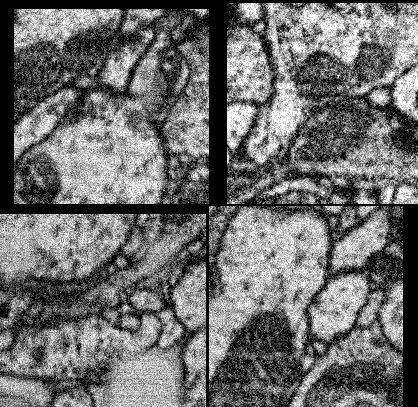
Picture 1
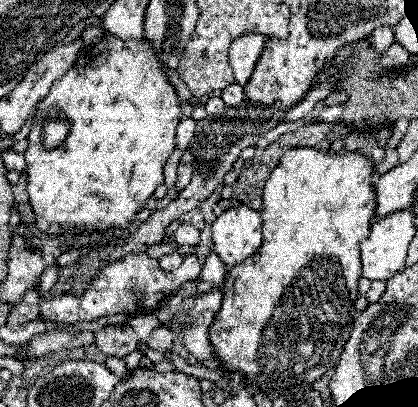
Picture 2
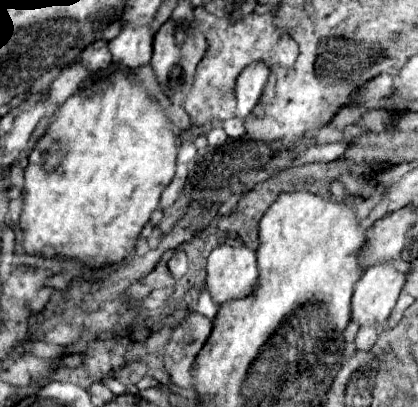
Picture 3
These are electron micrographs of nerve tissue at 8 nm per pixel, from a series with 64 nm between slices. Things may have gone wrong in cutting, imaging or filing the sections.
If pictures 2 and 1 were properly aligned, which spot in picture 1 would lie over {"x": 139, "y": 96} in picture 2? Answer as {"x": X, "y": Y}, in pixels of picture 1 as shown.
{"x": 122, "y": 160}

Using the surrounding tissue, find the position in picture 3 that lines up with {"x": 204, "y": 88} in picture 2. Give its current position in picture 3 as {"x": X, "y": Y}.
{"x": 208, "y": 119}

